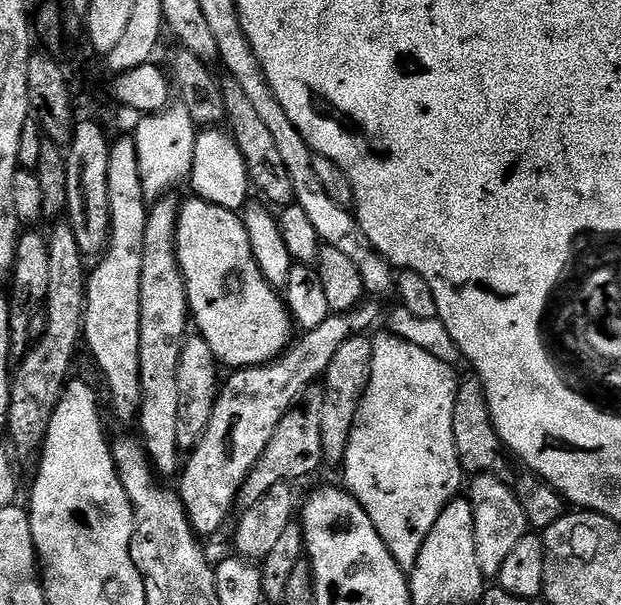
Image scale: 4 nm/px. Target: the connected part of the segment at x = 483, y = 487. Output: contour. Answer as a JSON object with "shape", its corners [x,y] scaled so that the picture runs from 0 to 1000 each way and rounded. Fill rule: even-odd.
{"shape":[[[789,782],[763,787],[760,795],[762,803],[752,808],[752,820],[765,851],[765,917],[771,922],[771,944],[783,957],[797,957],[820,912],[834,901],[845,881],[853,879],[852,861],[823,805]]]}

